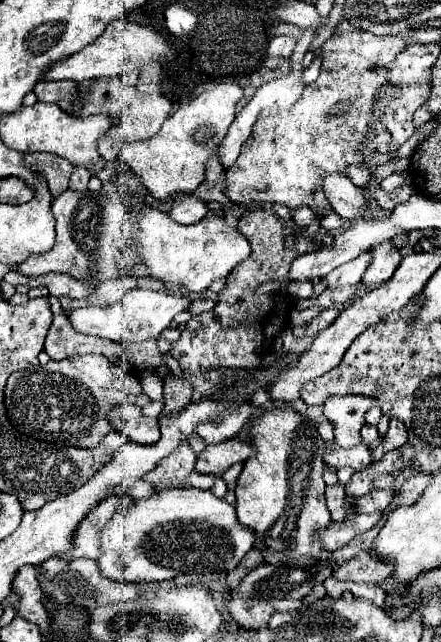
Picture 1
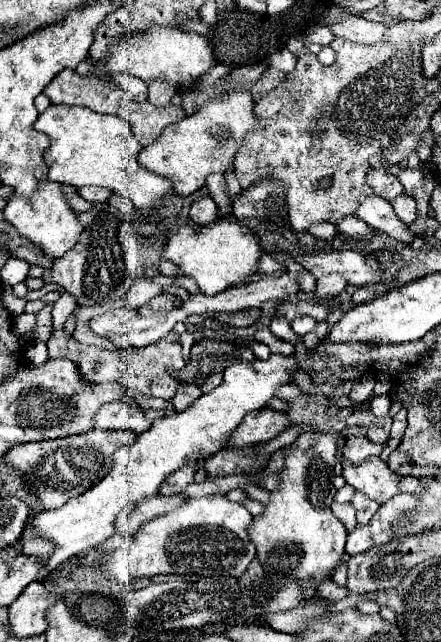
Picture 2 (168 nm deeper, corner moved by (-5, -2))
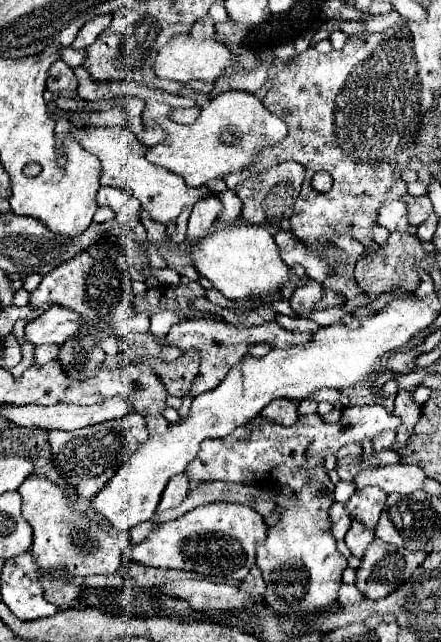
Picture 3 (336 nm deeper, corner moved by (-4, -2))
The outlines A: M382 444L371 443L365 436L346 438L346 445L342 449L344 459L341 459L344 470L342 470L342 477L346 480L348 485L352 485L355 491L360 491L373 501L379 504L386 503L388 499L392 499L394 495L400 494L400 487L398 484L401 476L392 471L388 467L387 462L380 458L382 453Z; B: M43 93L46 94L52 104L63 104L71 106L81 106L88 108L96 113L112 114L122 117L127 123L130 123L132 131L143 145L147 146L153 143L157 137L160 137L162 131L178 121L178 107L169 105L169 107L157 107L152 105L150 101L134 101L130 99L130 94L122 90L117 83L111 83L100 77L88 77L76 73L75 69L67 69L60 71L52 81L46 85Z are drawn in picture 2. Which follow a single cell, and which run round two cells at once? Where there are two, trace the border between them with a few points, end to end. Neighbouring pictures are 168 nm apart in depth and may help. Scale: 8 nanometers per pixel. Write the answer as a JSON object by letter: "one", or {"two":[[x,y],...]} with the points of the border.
{"A":{"two":[[379,456],[368,456],[356,465],[344,459]]},"B":"one"}

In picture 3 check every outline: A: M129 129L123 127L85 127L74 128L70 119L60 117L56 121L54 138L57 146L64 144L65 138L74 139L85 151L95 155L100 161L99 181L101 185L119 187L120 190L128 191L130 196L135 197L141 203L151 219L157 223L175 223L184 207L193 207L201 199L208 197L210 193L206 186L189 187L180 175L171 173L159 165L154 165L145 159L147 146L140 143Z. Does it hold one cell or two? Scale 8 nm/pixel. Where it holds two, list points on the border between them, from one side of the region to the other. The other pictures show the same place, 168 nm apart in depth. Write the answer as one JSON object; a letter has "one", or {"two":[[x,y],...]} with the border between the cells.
{"A":"one"}

